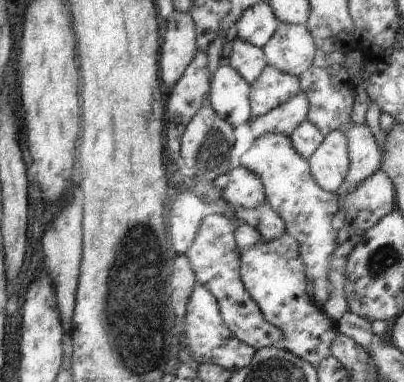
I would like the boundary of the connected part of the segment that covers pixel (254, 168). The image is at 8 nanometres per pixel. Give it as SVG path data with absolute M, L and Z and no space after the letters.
M282 133L260 134L256 137L252 147L240 159L240 166L252 171L262 181L267 203L286 224L286 232L296 239L306 279L312 281L314 301L322 308L330 297L328 271L332 271L338 235L332 226L332 219L340 210L338 197L318 186L312 178L308 161L294 150L290 137Z

